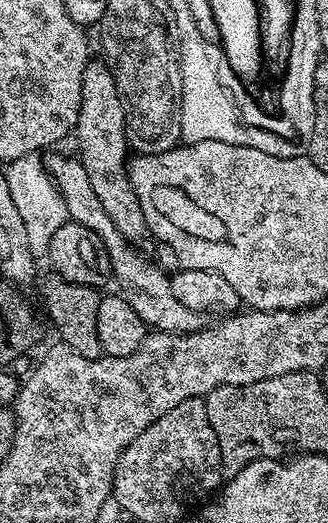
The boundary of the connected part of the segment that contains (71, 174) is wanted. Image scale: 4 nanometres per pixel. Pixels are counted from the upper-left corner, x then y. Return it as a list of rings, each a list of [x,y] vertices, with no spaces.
[[[53,153],[49,154],[50,158],[45,158],[44,164],[64,199],[67,218],[77,219],[81,225],[88,227],[88,231],[92,231],[102,240],[108,251],[113,280],[116,285],[118,281],[119,287],[122,288],[119,289],[121,296],[125,297],[128,303],[132,303],[132,311],[136,311],[136,315],[140,316],[147,328],[157,332],[194,333],[205,328],[206,319],[202,313],[189,310],[173,298],[167,273],[159,269],[153,260],[145,261],[138,251],[131,248],[122,238],[120,231],[116,231],[116,223],[108,219],[108,211],[104,211],[96,191],[92,191],[92,183],[88,183],[88,171],[84,171],[81,160],[77,156],[65,157],[62,153]]]

